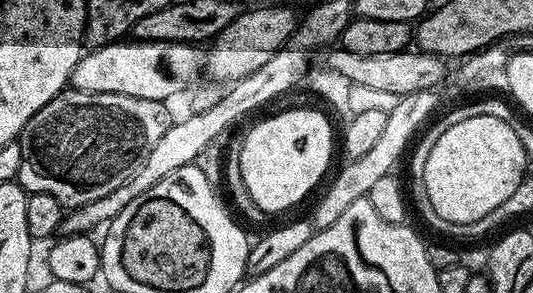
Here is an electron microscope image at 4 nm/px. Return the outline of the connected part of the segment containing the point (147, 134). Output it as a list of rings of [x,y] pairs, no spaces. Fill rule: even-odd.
[[[64,90],[57,98],[53,98],[53,102],[41,106],[41,110],[37,110],[37,114],[33,114],[33,118],[29,118],[29,122],[20,132],[17,142],[21,146],[21,170],[17,177],[17,183],[29,194],[33,192],[53,194],[53,198],[57,198],[57,202],[61,202],[64,209],[67,210],[80,208],[89,202],[97,202],[97,198],[105,198],[105,194],[113,194],[113,190],[117,190],[117,186],[129,182],[132,174],[143,165],[143,160],[149,158],[149,150],[153,150],[153,146],[157,146],[157,141],[165,135],[165,130],[169,130],[169,126],[173,123],[173,115],[171,116],[171,112],[167,108],[170,107],[161,100],[129,98],[125,94],[89,94],[88,92]]]

